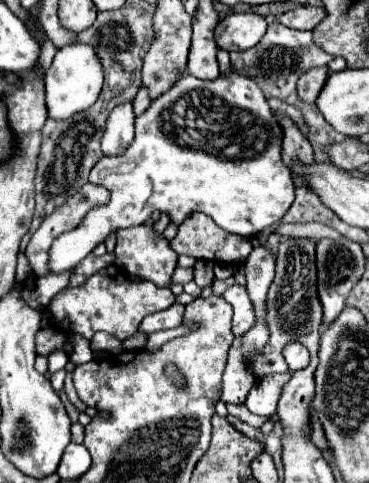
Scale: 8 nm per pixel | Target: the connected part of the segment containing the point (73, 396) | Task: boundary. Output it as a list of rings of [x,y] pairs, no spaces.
[[[67,371],[67,377],[65,377],[65,385],[67,385],[67,397],[71,399],[71,403],[73,403],[75,407],[79,407],[79,409],[83,407],[83,411],[85,411],[85,409],[87,409],[87,405],[85,405],[85,403],[79,399],[79,395],[75,393],[75,387],[73,387],[73,381],[71,381],[71,373],[69,373],[69,371]]]

